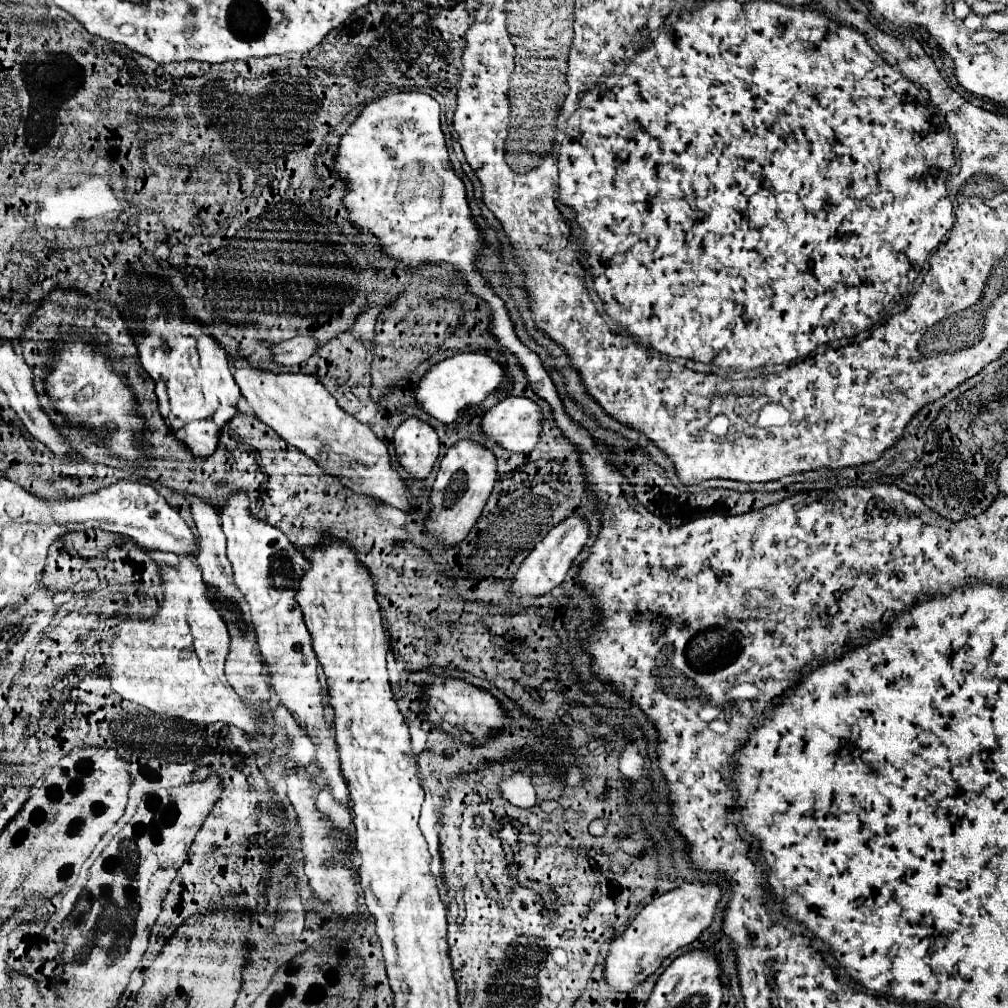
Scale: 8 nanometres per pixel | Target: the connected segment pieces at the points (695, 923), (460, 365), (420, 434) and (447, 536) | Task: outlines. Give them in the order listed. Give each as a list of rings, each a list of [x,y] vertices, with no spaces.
[[[683,882],[679,888],[653,898],[635,916],[631,926],[611,944],[609,956],[605,960],[605,978],[611,988],[631,990],[635,984],[653,974],[669,954],[697,940],[699,934],[711,926],[721,896],[723,888],[719,884]]]
[[[469,352],[469,354],[455,354],[439,364],[435,364],[425,378],[419,382],[415,390],[415,398],[425,412],[439,418],[441,422],[449,424],[457,420],[457,414],[473,404],[481,404],[489,394],[493,394],[503,382],[507,380],[507,370],[503,364],[495,362],[487,354]]]
[[[415,416],[407,418],[395,430],[393,444],[399,462],[413,474],[413,478],[429,476],[439,456],[439,436],[429,422]]]
[[[471,438],[459,440],[447,450],[441,460],[437,480],[431,488],[431,518],[425,532],[445,540],[447,546],[461,542],[469,530],[475,526],[497,478],[497,458],[493,450],[477,444]]]

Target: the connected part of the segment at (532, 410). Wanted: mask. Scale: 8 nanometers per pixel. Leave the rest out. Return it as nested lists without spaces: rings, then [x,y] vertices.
[[[507,396],[505,400],[501,400],[491,410],[485,412],[481,426],[505,450],[529,454],[539,444],[539,440],[541,440],[543,412],[541,412],[541,406],[537,402],[533,402],[531,398],[525,398],[525,396]]]

